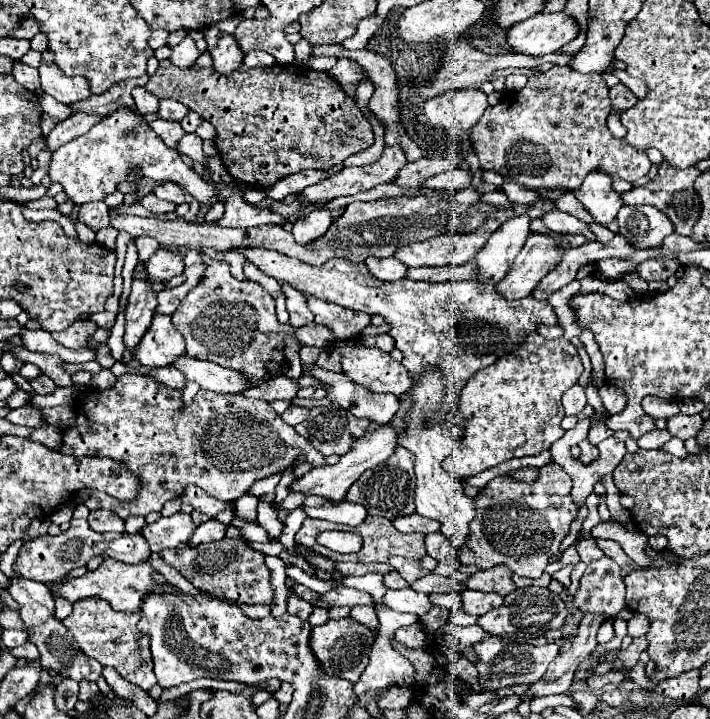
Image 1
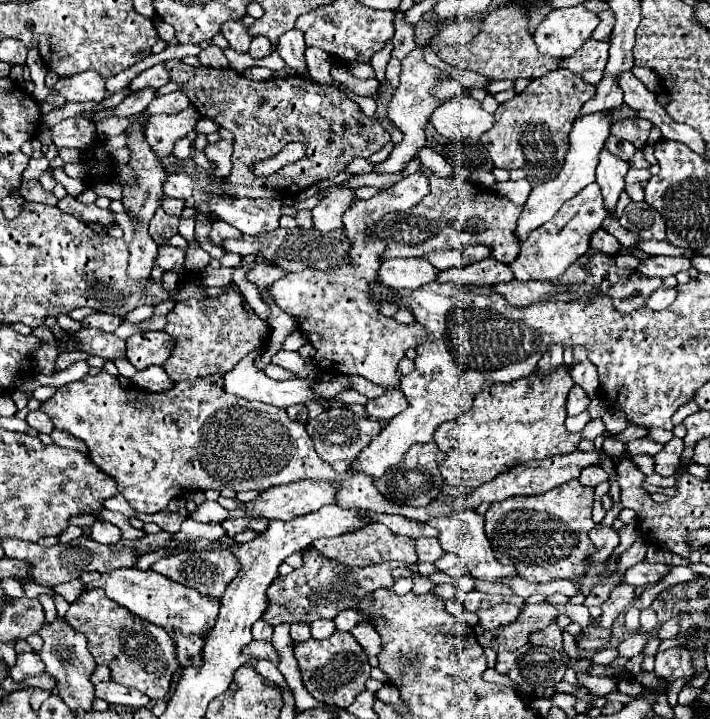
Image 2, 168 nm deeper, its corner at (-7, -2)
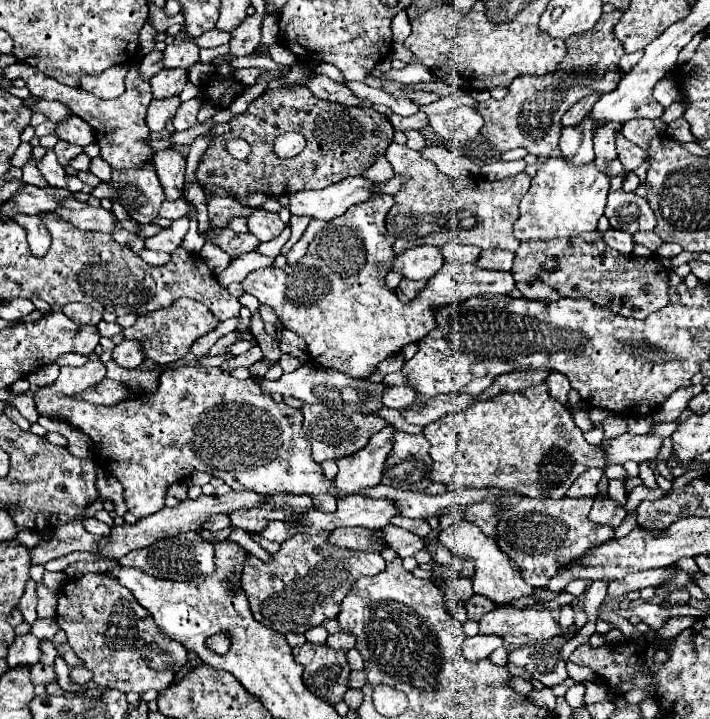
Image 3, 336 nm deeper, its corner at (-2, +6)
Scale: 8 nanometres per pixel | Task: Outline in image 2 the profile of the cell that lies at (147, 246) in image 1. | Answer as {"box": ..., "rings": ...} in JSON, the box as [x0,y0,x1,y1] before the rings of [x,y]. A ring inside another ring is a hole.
{"box":[149,207,179,245],"rings":[[[161,207],[155,211],[151,223],[149,223],[149,233],[157,245],[165,245],[173,235],[177,235],[179,227],[179,217],[167,215]]]}

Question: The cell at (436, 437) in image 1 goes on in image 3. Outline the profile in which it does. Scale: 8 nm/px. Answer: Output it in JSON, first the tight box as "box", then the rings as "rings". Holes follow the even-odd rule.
{"box":[440,523,534,605],"rings":[[[454,523],[448,529],[444,529],[440,533],[440,541],[452,551],[458,553],[466,559],[472,559],[476,563],[476,575],[474,575],[474,593],[478,595],[486,595],[488,599],[492,599],[496,605],[510,605],[512,601],[520,599],[520,597],[530,597],[534,593],[534,587],[530,587],[528,583],[524,583],[522,575],[520,575],[520,567],[498,549],[496,541],[486,537],[474,523]]]}

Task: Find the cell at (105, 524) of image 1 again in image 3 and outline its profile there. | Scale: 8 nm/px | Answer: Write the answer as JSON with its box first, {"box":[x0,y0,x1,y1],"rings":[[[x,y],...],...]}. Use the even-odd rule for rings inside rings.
{"box":[84,519,110,537],"rings":[[[84,519],[84,529],[88,531],[88,533],[92,533],[92,535],[96,535],[96,537],[106,537],[108,533],[110,533],[110,527],[106,525],[106,523],[102,523],[102,521],[98,521],[98,519]]]}

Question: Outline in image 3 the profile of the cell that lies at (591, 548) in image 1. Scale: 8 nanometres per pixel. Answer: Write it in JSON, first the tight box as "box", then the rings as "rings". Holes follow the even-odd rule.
{"box":[590,497,626,527],"rings":[[[594,497],[594,505],[590,511],[590,521],[592,523],[600,523],[600,525],[610,525],[610,527],[620,527],[620,523],[626,517],[626,509],[624,505],[620,505],[618,501],[606,497]]]}

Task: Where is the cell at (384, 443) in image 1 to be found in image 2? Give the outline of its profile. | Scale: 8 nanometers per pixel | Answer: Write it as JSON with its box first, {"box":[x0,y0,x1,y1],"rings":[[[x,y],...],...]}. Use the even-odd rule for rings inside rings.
{"box":[231,479,335,519],"rings":[[[305,479],[299,483],[271,487],[259,499],[245,503],[243,509],[231,511],[233,517],[265,517],[265,519],[293,519],[311,513],[323,505],[335,505],[335,487],[331,483]]]}

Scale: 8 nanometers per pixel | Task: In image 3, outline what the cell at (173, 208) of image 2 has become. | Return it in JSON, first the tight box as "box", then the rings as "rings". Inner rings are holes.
{"box":[160,199,188,221],"rings":[[[176,199],[176,201],[164,201],[160,207],[160,217],[166,217],[170,221],[180,219],[188,213],[188,205],[184,199]]]}

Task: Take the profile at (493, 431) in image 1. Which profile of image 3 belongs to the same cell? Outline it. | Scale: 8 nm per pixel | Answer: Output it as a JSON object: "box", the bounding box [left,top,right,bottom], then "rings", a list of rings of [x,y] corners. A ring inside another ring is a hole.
{"box":[424,383,608,499],"rings":[[[544,383],[530,387],[524,393],[500,393],[494,399],[476,401],[464,411],[448,413],[426,425],[424,435],[430,441],[430,457],[434,461],[430,479],[432,483],[444,483],[448,491],[496,487],[522,497],[562,499],[570,489],[570,483],[574,483],[586,469],[606,469],[608,465],[606,459],[602,459],[602,447],[586,443],[566,407],[548,395]]]}

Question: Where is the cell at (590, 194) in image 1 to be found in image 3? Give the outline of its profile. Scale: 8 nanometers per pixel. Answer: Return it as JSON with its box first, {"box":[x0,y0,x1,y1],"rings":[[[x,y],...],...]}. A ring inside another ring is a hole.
{"box":[594,123,620,171],"rings":[[[598,123],[594,129],[594,151],[596,151],[596,167],[600,171],[606,171],[606,163],[610,159],[616,159],[616,135],[620,133],[620,123]]]}

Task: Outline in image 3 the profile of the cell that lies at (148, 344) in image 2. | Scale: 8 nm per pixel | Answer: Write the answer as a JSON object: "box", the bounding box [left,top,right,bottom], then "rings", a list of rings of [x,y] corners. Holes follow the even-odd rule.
{"box":[112,339,144,369],"rings":[[[124,339],[120,345],[114,347],[112,351],[112,359],[126,369],[136,369],[142,361],[144,361],[144,353],[142,353],[142,345],[138,341],[130,341]]]}

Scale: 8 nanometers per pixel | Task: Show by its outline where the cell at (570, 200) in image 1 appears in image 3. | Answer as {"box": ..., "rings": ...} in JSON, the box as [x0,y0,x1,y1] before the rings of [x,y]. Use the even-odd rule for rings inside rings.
{"box":[634,233,664,251],"rings":[[[634,233],[634,239],[636,239],[636,243],[642,243],[642,245],[646,245],[650,251],[658,251],[662,245],[664,245],[664,241],[656,235],[656,233]]]}

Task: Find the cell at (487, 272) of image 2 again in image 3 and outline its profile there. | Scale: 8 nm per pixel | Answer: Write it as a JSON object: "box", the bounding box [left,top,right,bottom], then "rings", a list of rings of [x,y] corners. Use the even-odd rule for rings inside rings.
{"box":[476,249,514,271],"rings":[[[500,249],[482,251],[480,259],[476,261],[476,265],[482,269],[502,269],[502,271],[510,271],[512,263],[514,263],[514,253],[512,251],[500,251]]]}

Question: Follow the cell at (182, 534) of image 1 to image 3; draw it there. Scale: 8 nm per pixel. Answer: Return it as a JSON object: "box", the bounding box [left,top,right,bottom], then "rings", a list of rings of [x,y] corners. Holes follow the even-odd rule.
{"box":[204,515,232,531],"rings":[[[212,515],[210,519],[208,519],[208,523],[204,525],[204,529],[210,529],[210,531],[218,531],[218,529],[226,529],[226,527],[230,527],[232,523],[230,523],[230,517],[228,515]]]}

